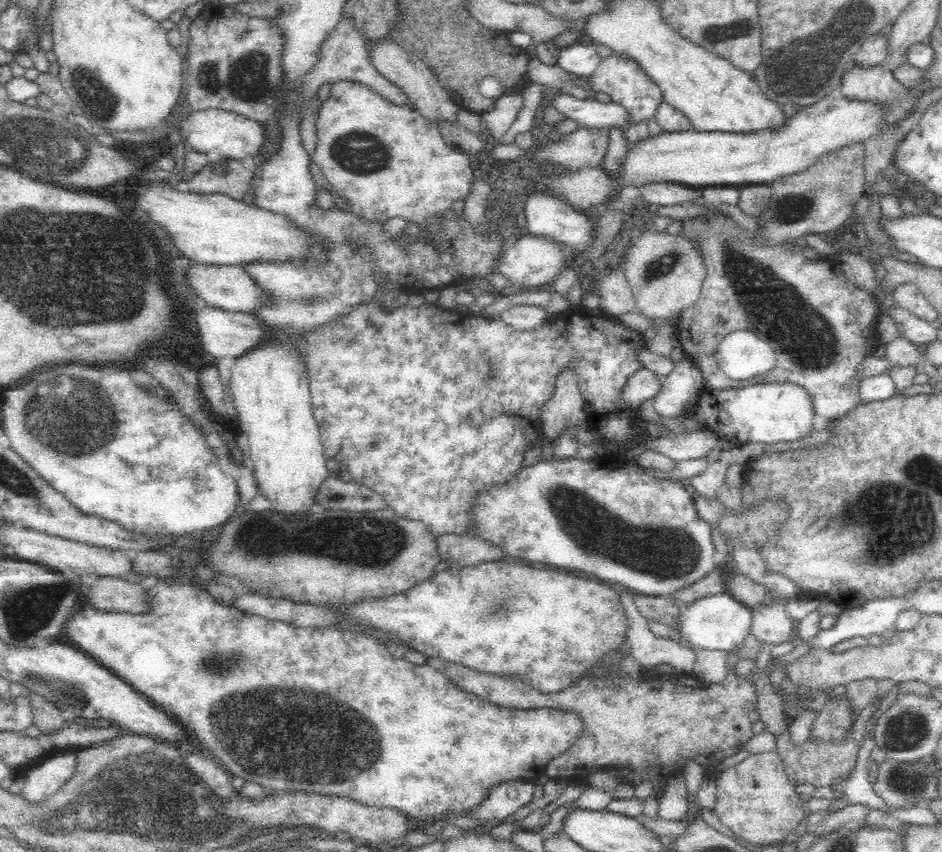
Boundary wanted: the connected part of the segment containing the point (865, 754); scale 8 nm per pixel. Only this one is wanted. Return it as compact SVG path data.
M867 733L864 737L862 745L859 746L858 756L856 758L856 766L855 769L852 771L851 776L847 778L847 784L842 786L836 786L841 787L843 791L847 794L845 803L858 802L864 811L887 808L887 802L883 798L880 798L878 794L876 794L876 791L873 789L873 785L870 782L868 782L869 779L867 776L867 771L869 770L870 767L871 751L874 748L874 746L875 744L873 736Z

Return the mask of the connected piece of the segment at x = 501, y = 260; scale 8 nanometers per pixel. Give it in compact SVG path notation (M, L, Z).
M524 235L516 243L502 251L498 258L494 260L492 268L500 275L504 281L508 281L510 286L528 288L540 286L556 278L556 276L567 265L562 254L563 248L548 239Z

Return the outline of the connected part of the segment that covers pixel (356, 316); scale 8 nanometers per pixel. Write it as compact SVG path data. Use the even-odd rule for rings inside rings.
M380 292L380 293L379 293L379 294L376 294L376 293L375 293L375 294L372 294L372 296L370 296L370 298L364 298L364 300L362 300L362 302L358 302L358 303L357 303L357 304L356 304L356 306L350 306L350 307L349 307L349 308L348 308L348 310L346 310L346 311L341 311L341 312L340 312L340 314L336 314L336 318L332 318L332 319L329 319L329 320L328 320L328 322L322 322L322 323L317 323L317 324L316 324L316 326L298 326L298 327L294 327L294 326L281 326L281 324L275 324L275 322L267 322L267 318L262 318L262 317L261 317L261 316L259 316L259 315L258 315L258 314L252 314L252 313L245 313L245 312L230 312L230 311L229 311L229 310L222 310L222 309L221 309L221 308L220 308L220 307L219 307L219 306L212 306L212 305L211 305L211 304L208 304L208 303L207 303L207 304L204 304L204 302L202 302L202 304L200 304L200 306L198 306L198 310L196 310L196 315L194 315L194 316L191 316L191 322L192 322L192 323L193 323L193 325L192 325L192 326L191 326L191 327L192 327L192 331L194 331L194 335L196 335L196 341L195 341L195 345L197 345L197 346L198 346L198 347L199 347L199 349L201 349L201 350L206 350L206 352L208 352L208 355L209 355L209 356L210 356L210 358L211 358L211 359L220 359L220 358L226 358L226 357L230 357L230 358L237 358L237 359L240 359L240 358L242 358L242 357L248 357L248 354L252 354L252 352L254 352L254 350L264 350L264 347L265 347L265 346L266 346L266 345L268 345L268 346L272 346L272 345L282 345L282 347L284 347L284 348L285 348L285 350L289 350L289 354L293 354L293 357L296 357L296 362L297 362L297 364L300 364L300 368L302 368L302 369L304 369L304 376L305 376L305 380L306 380L306 381L308 381L308 386L309 386L309 391L310 391L310 394L311 394L311 407L312 407L312 410L311 410L311 411L312 411L312 412L313 412L313 417L314 417L314 418L315 418L315 421L316 421L316 424L317 424L317 425L318 425L318 430L319 430L319 431L320 431L320 436L321 436L321 441L322 441L322 444L323 444L323 445L324 445L324 448L323 448L323 451L324 451L324 452L325 452L325 455L326 455L326 456L327 456L327 458L328 458L328 459L333 459L333 460L335 460L335 461L336 461L336 462L338 462L338 463L339 463L339 468L340 468L340 470L342 470L342 471L345 471L345 470L346 470L346 472L348 472L348 474L350 474L350 476L352 476L352 480L353 480L353 481L354 481L354 482L357 482L357 483L360 483L360 484L363 484L363 485L364 485L364 486L367 486L367 487L368 487L368 488L371 488L371 489L372 489L372 490L375 490L375 491L376 491L376 492L377 492L377 493L378 493L378 494L379 494L379 495L380 495L380 496L381 496L381 497L382 497L382 498L383 498L383 499L384 499L384 502L385 502L385 506L388 506L388 507L390 507L390 508L391 508L391 509L392 509L392 510L393 510L393 511L394 511L394 512L395 512L395 513L396 513L396 514L397 514L397 515L398 515L398 516L401 516L401 517L404 517L404 518L407 518L407 519L410 519L410 520L415 520L415 521L420 521L420 522L423 522L423 523L424 523L424 524L425 524L425 525L426 525L426 528L427 528L427 529L428 529L428 532L431 532L431 533L432 533L432 534L435 534L435 535L436 535L436 536L437 536L437 537L444 537L444 536L456 536L456 537L476 537L476 536L481 536L481 534L479 534L479 530L480 530L480 529L482 529L482 526L479 526L479 521L478 521L478 517L474 517L474 516L476 516L476 514L475 514L475 513L474 513L474 509L472 509L472 508L476 508L476 506L478 506L478 500L479 500L479 498L480 498L480 496L483 496L483 494L484 494L484 493L490 493L490 492L491 492L491 490L492 490L492 489L500 489L500 488L503 488L503 486L504 486L504 485L510 485L510 484L512 484L512 482L514 482L514 481L515 481L515 480L516 480L516 478L518 478L518 477L519 477L519 476L520 476L520 474L522 474L522 472L523 472L523 468L524 468L524 467L526 467L526 466L524 466L524 456L526 456L526 452L528 452L528 450L532 450L532 448L534 448L534 447L535 447L535 446L536 446L536 445L540 445L540 442L542 442L542 439L543 439L543 438L544 438L544 437L546 437L546 436L545 436L545 434L544 434L544 433L543 433L543 430L542 430L542 427L543 427L543 420L542 420L542 413L543 413L543 406L544 406L544 405L545 405L545 404L546 404L546 403L547 403L547 402L548 402L548 400L550 400L550 398L552 398L552 396L554 396L554 393L555 393L555 392L556 392L556 389L557 389L557 382L558 382L558 377L559 377L559 376L560 376L560 374L562 374L562 372L564 372L564 370L568 370L568 368L570 368L570 370L572 370L572 372L574 372L574 374L576 374L576 382L578 382L578 384L576 384L576 387L578 387L578 393L580 393L580 399L582 399L582 403L584 403L584 410L585 410L585 413L586 413L586 419L585 419L585 424L587 424L587 425L586 425L586 427L587 427L587 428L588 428L588 430L590 430L590 432L592 432L592 433L594 433L594 436L596 436L596 438L598 438L598 442L605 442L605 444L609 444L609 446L613 446L613 448L615 448L615 450L616 450L616 451L617 451L617 455L618 455L618 454L620 454L620 453L621 453L621 452L622 452L622 450L623 450L623 448L625 448L625 450L630 450L630 448L634 448L634 446L644 446L644 445L646 445L646 444L650 444L650 442L651 442L651 440L652 440L652 439L658 439L658 437L657 437L657 438L651 438L651 435L650 435L650 434L647 434L647 424L648 424L648 423L650 423L650 422L647 422L647 421L645 421L645 420L643 420L643 419L642 419L642 416L641 416L641 415L640 415L640 414L636 414L636 412L634 412L634 409L639 409L639 407L638 407L638 406L631 406L631 405L630 405L630 403L628 403L628 402L627 402L627 401L626 401L626 398L623 398L623 394L624 394L624 393L626 393L626 390L627 390L627 384L628 384L628 381L630 381L630 378L631 378L631 376L632 376L632 375L633 375L633 374L634 374L634 373L638 373L638 372L639 372L639 370L640 370L640 369L643 369L643 368L644 368L644 367L645 367L645 366L644 366L644 365L643 365L643 358L644 358L644 354L646 354L646 353L647 353L647 352L650 352L650 349L648 349L648 346L647 346L647 345L646 345L646 343L647 343L647 342L648 342L648 341L646 341L646 340L644 340L644 333L642 333L642 332L640 332L640 331L638 331L638 330L634 330L634 329L633 329L633 328L632 328L632 327L630 327L630 326L628 326L628 325L627 325L627 323L626 323L626 322L622 322L622 321L621 321L621 320L619 320L619 319L618 319L618 317L616 317L616 316L614 316L614 315L613 315L613 314L610 314L610 313L609 313L609 312L608 312L608 311L606 311L606 310L604 310L604 309L603 309L603 308L599 308L599 307L598 307L598 308L596 308L596 309L589 309L589 308L583 308L583 307L581 307L581 306L580 306L580 305L579 305L579 307L573 307L573 306L572 306L572 307L570 307L570 308L567 308L567 309L565 309L565 310L562 310L562 312L556 312L556 314L554 314L554 315L548 315L548 316L547 316L547 318L544 318L544 319L542 319L542 320L541 320L541 322L538 322L538 323L537 323L537 324L536 324L536 326L532 326L532 327L518 327L518 326L510 326L510 325L509 325L509 324L508 324L508 323L505 323L505 322L504 322L504 321L503 321L503 320L502 320L502 319L498 319L498 320L496 320L496 319L490 319L490 318L489 318L489 317L486 317L486 316L484 316L484 315L483 315L483 314L482 314L482 313L478 313L478 314L477 314L477 315L473 315L473 314L472 314L472 313L469 313L469 311L468 311L468 310L466 310L466 309L461 309L461 310L456 310L456 309L453 309L453 308L451 308L451 309L444 309L444 308L443 308L443 307L440 307L440 306L436 306L436 304L435 304L435 303L430 303L430 302L428 302L428 301L426 301L426 300L425 300L425 301L424 301L424 302L420 302L420 303L417 303L417 304L411 304L411 303L408 303L408 302L406 302L406 303L405 303L405 304L402 304L402 306L398 306L398 308L392 308L392 310L386 310L386 308L385 308L385 307L384 307L384 302L382 302L382 295L383 295L383 293L382 293L382 292Z

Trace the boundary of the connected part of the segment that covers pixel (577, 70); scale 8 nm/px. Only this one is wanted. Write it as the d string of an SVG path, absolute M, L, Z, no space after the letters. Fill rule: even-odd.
M580 42L558 49L555 53L557 64L564 72L583 78L594 74L602 60L593 45L584 46Z

